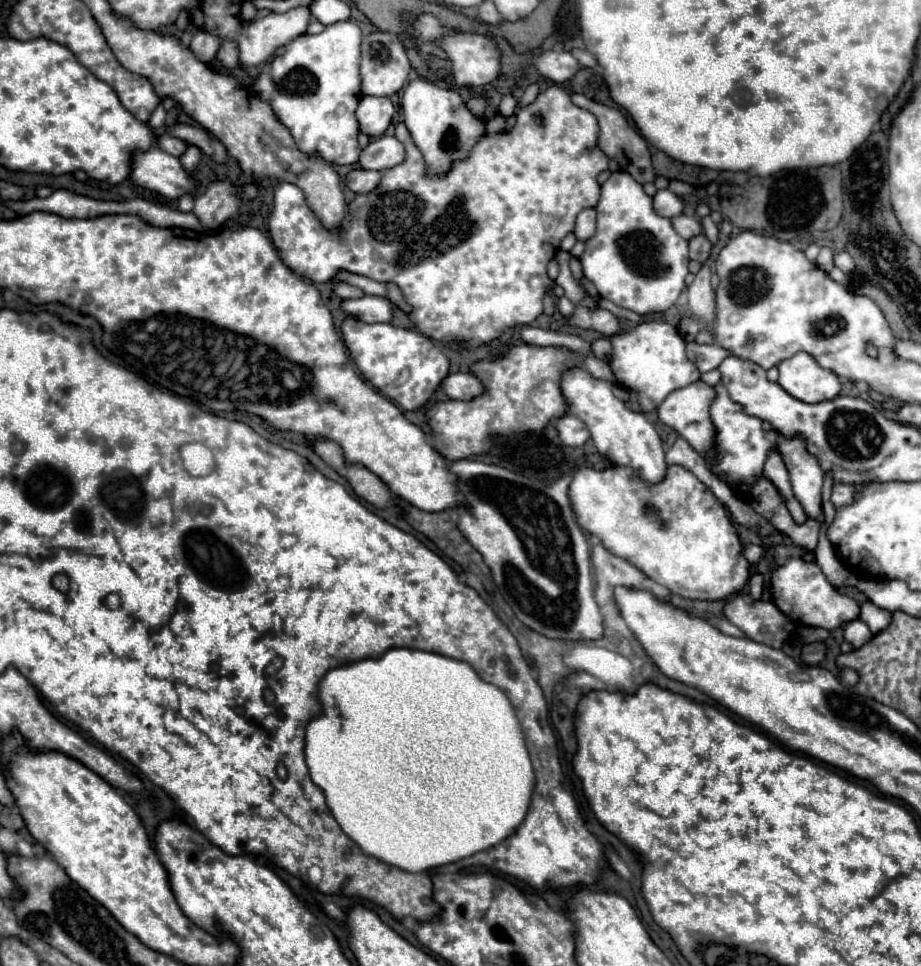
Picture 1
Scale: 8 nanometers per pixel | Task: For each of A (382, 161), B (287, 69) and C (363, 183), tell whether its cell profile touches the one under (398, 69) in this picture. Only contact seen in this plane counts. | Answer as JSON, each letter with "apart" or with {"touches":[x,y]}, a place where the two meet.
{"A":"apart","B":{"touches":[359,64]},"C":"apart"}

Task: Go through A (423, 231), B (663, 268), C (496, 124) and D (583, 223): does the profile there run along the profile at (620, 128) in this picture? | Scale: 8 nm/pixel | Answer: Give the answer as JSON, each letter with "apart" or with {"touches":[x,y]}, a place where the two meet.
{"A":{"touches":[597,122]},"B":{"touches":[632,176]},"C":"apart","D":"apart"}

